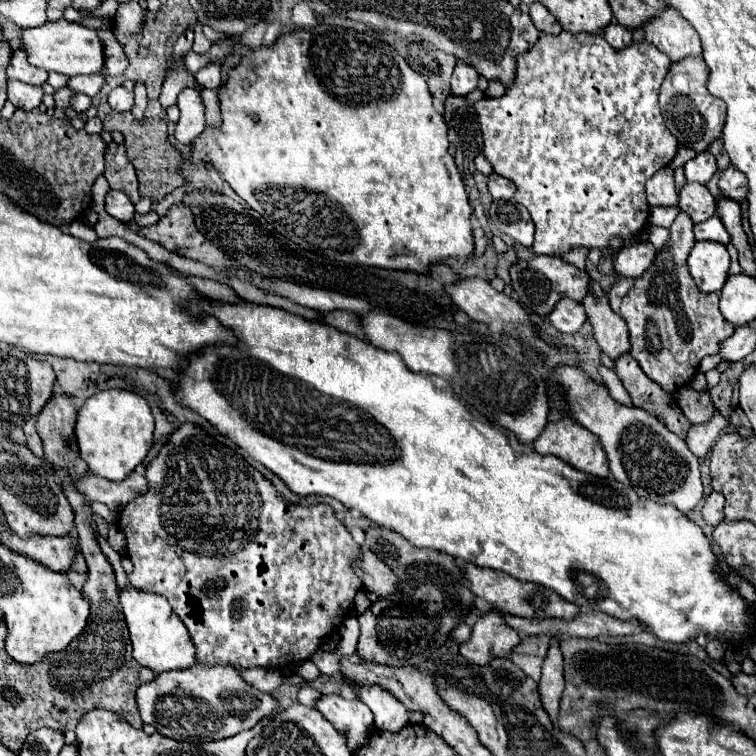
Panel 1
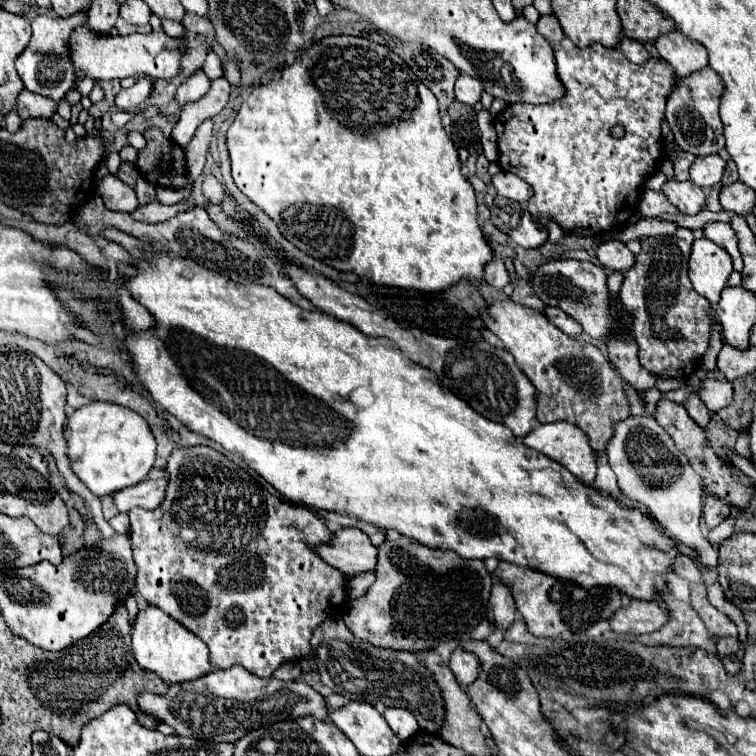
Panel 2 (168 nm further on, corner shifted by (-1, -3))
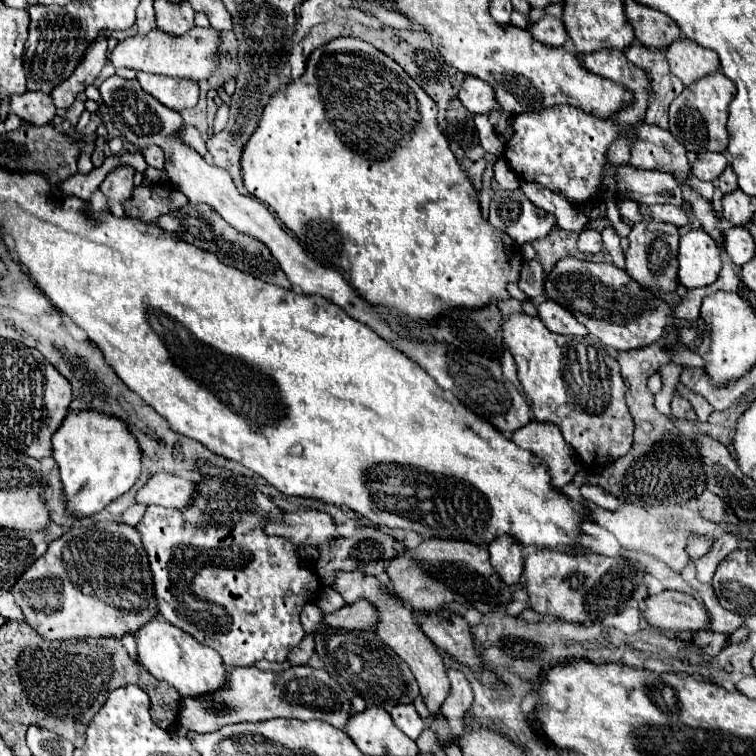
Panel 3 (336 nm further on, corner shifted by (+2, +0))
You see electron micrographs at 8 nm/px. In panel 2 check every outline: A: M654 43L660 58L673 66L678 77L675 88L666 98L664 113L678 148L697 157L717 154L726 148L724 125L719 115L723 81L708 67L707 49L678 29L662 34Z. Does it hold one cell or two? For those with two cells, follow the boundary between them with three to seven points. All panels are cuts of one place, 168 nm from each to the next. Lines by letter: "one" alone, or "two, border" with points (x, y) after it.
A: two, border (707, 67), (696, 69), (683, 77), (678, 77)

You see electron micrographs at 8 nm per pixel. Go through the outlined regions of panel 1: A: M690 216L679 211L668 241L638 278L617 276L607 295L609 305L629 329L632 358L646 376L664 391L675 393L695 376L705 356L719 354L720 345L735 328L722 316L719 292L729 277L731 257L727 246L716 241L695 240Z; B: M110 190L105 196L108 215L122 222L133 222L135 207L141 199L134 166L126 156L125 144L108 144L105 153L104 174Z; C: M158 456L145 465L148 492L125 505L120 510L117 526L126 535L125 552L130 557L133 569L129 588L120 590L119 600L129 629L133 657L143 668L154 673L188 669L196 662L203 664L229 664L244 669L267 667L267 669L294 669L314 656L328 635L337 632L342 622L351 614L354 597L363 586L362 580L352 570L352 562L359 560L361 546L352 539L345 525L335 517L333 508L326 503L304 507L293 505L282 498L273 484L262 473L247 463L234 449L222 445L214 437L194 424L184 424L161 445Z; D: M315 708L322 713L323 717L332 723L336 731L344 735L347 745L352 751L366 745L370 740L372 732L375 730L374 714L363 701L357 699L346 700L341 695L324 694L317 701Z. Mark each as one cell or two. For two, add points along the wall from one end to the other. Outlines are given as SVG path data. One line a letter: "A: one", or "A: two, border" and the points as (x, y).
A: two, border (695, 240), (686, 259), (688, 272), (701, 291), (718, 292)
B: two, border (110, 188), (122, 191), (133, 204)
C: two, border (130, 587), (159, 593), (167, 601), (170, 609), (187, 629), (195, 647), (197, 661)
D: one

